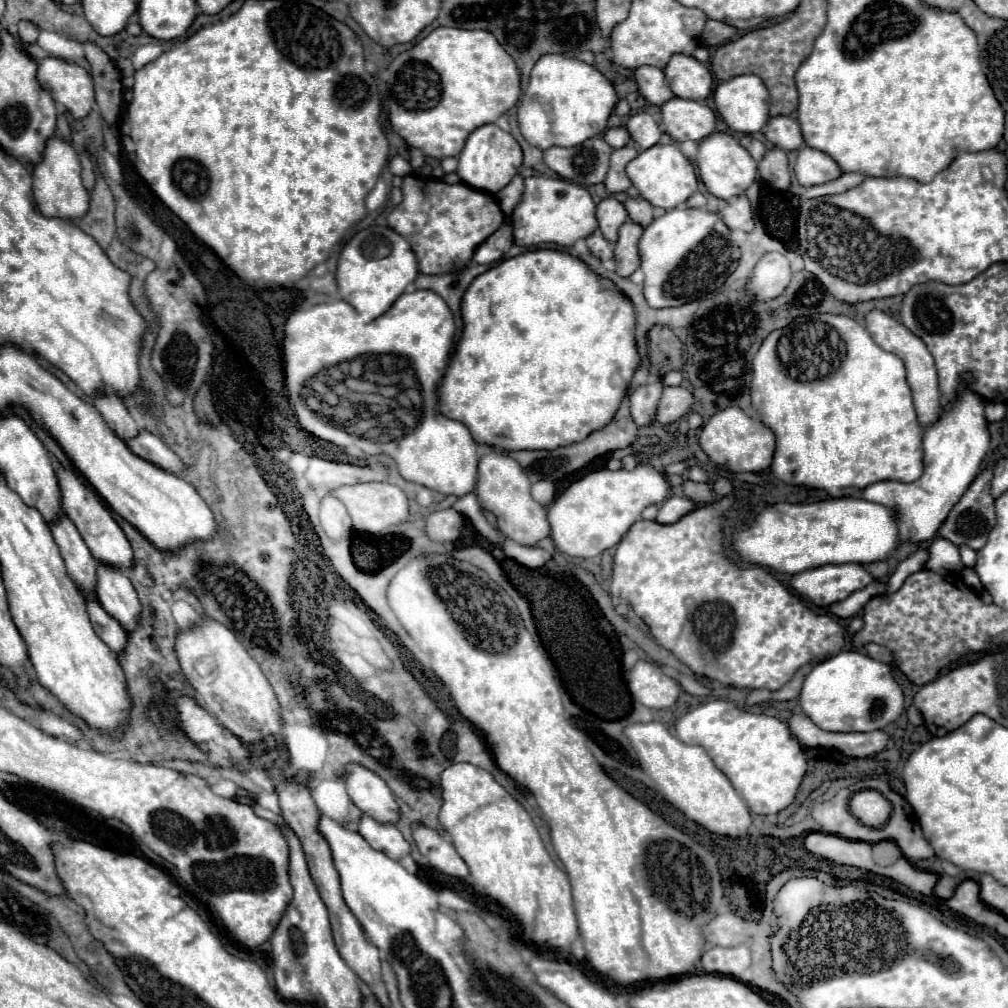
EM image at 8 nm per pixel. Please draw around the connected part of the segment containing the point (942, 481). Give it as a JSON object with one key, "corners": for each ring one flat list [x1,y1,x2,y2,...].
{"corners":[[963,373,961,385,955,391,955,401,943,405,939,419,935,419,923,437,925,471,917,481,879,481,863,491,863,499,881,503,897,511,901,541,929,541,945,521,951,507,961,499,967,487,981,471,981,463,989,453,989,423,985,419,985,399,971,389,973,373]]}

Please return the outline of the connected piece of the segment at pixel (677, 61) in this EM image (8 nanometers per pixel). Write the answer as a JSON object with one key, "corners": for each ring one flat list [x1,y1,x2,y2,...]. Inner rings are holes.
{"corners":[[673,55,665,69,665,77,671,91,681,99,703,101,713,87,709,69,691,55]]}

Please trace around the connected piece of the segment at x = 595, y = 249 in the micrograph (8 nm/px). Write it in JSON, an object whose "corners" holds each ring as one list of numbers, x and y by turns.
{"corners":[[595,231,593,235,587,237,587,247,591,249,591,253,593,253,595,257,599,257,599,259,603,259,603,261,613,257,613,245,611,245,609,241,605,241,605,237,603,237,599,231]]}

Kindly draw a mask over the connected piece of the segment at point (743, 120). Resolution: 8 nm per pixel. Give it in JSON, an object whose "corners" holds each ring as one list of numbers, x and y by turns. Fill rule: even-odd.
{"corners":[[739,75,717,85,715,107,733,131,757,133,769,121,769,93,757,75]]}

